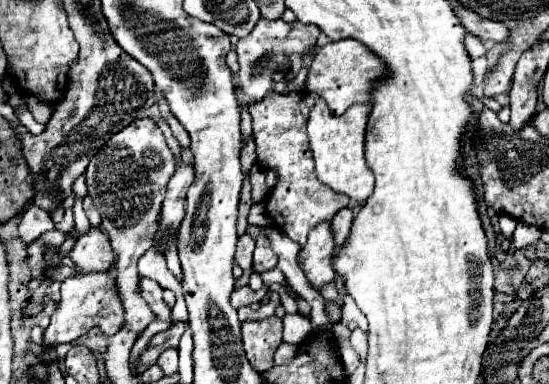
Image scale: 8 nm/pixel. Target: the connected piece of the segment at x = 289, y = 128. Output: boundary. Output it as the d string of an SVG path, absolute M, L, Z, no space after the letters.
M270 91L262 99L248 101L248 109L252 115L252 129L256 137L258 161L266 169L278 173L278 183L268 197L266 211L272 217L274 225L282 229L282 233L286 233L301 247L306 243L308 231L312 227L316 227L320 221L332 219L342 207L350 203L348 197L328 189L316 177L314 159L306 135L306 123L312 105L314 105L314 97L304 91L294 91L288 95Z

